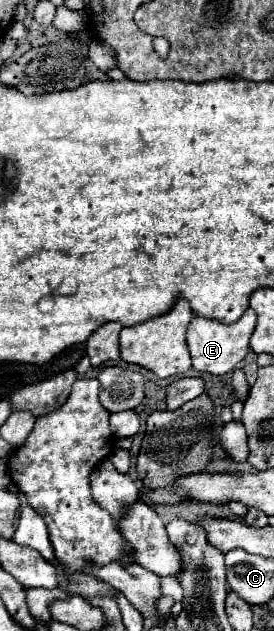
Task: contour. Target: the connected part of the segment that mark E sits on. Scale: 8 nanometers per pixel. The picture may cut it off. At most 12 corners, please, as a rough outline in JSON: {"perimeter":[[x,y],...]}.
{"perimeter":[[254,311],[230,325],[192,317],[192,369],[234,371],[250,349]]}

